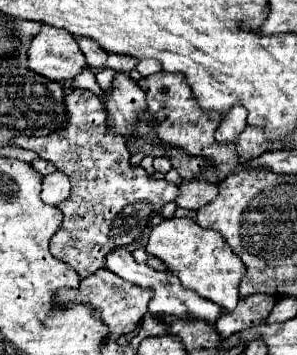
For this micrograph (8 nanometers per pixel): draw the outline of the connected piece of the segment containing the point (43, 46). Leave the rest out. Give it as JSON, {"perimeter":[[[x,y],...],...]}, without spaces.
{"perimeter":[[[43,26],[39,36],[31,40],[27,54],[27,68],[55,82],[75,78],[87,66],[77,40],[61,28]]]}

